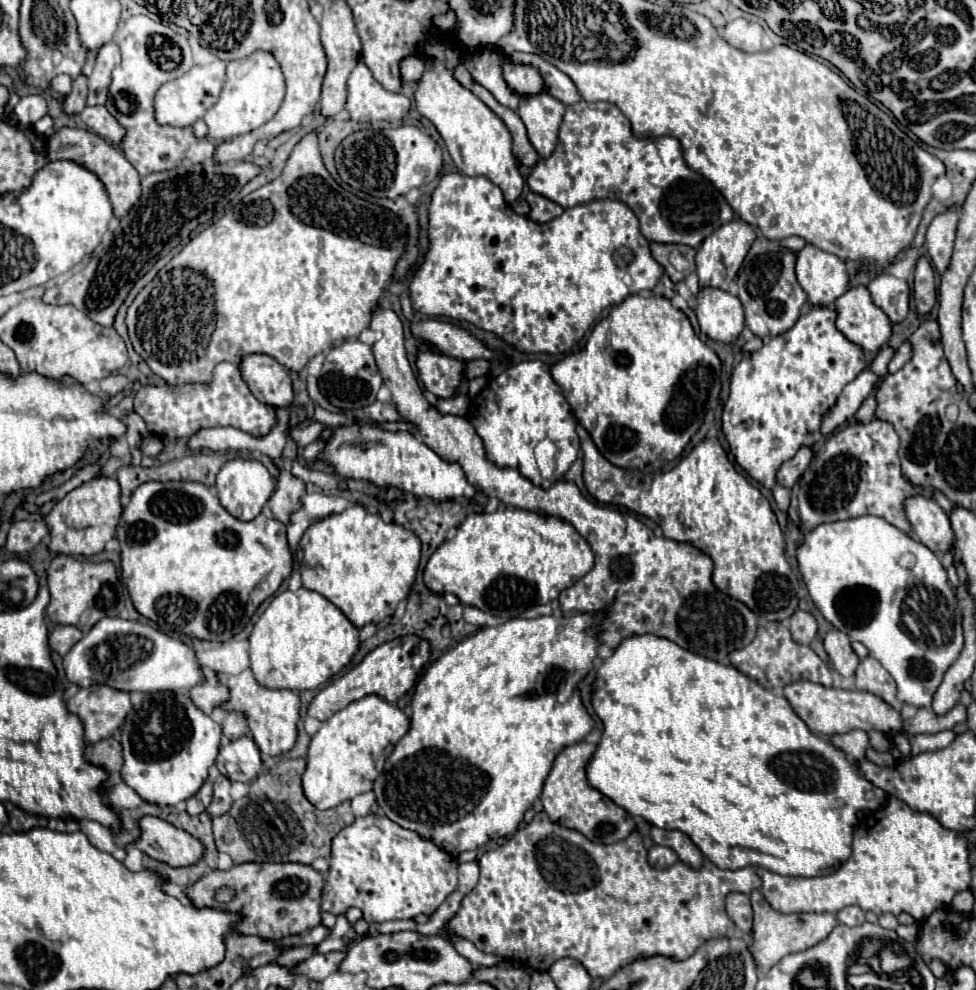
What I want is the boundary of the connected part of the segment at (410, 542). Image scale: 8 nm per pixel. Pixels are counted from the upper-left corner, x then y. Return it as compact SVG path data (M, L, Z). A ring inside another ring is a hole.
M352 505L342 513L314 521L300 539L296 559L300 563L302 585L332 601L356 627L368 623L384 623L394 615L394 609L406 599L420 561L420 539L398 523L384 523L378 513L368 513L362 505Z

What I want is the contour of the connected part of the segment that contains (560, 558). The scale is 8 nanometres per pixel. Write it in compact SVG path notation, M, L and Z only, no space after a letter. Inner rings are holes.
M504 507L494 513L472 513L458 527L458 533L444 541L428 559L424 569L424 583L438 595L454 593L460 603L478 607L494 617L518 617L534 605L556 599L560 591L576 583L594 567L594 553L586 539L564 519L552 515L538 515L532 511Z

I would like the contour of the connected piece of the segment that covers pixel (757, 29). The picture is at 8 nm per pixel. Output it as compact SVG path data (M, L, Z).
M740 17L740 19L734 19L734 21L726 23L722 37L738 49L742 49L746 53L754 53L754 51L762 49L764 29L762 29L760 23L754 23L754 21L748 21L748 19Z

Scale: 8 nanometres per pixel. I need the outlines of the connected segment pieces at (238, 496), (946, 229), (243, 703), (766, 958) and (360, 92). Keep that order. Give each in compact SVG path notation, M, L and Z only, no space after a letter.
M234 457L234 459L226 461L222 465L222 469L218 471L216 491L218 491L218 499L220 499L222 507L230 515L234 515L236 519L242 519L242 521L252 521L262 511L266 501L270 499L270 495L274 491L274 477L268 473L268 469L260 461Z
M948 209L946 213L934 217L934 221L928 227L926 233L926 247L932 259L932 267L942 275L952 257L954 249L954 235L956 235L956 225L958 225L958 211Z
M250 669L238 675L218 675L220 681L230 689L230 701L222 705L224 711L242 711L248 717L250 733L266 755L282 755L288 753L298 737L298 719L300 719L300 697L290 689L268 689L256 683Z
M752 891L750 901L752 901L754 919L752 919L752 943L748 949L750 949L750 953L756 961L756 967L760 971L768 971L782 957L786 957L790 953L798 953L798 951L804 951L808 947L814 947L816 943L826 939L828 933L838 923L836 915L832 915L832 913L798 913L798 915L778 913L766 903L766 899L762 897L760 891Z
M360 61L348 79L346 109L354 121L400 121L410 111L410 99L386 91Z

